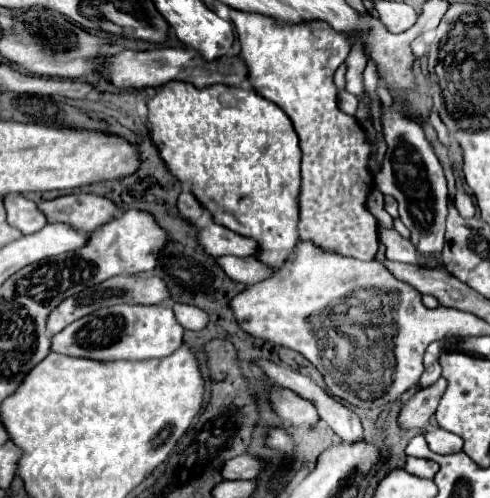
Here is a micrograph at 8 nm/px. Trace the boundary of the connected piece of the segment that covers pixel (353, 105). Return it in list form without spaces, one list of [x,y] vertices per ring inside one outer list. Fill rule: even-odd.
[[[341,90],[339,92],[339,106],[341,106],[341,110],[345,114],[355,116],[355,112],[357,112],[357,98],[353,94],[349,94],[347,90]]]

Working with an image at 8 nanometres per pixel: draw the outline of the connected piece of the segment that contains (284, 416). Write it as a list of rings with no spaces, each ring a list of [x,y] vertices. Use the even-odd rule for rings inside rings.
[[[269,384],[267,400],[269,400],[273,412],[289,426],[299,426],[299,424],[317,426],[317,422],[319,422],[315,406],[311,402],[299,398],[295,392],[291,392],[287,388]]]

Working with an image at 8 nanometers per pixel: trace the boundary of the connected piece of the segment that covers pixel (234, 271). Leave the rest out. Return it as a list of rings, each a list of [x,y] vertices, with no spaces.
[[[219,256],[215,260],[219,262],[219,266],[223,266],[223,272],[231,280],[241,282],[241,284],[255,284],[271,274],[271,270],[267,270],[257,258],[251,258],[251,256],[245,256],[245,258]]]

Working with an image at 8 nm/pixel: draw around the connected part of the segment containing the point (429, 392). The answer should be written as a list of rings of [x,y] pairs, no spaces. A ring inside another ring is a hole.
[[[439,378],[433,386],[419,390],[399,412],[399,426],[403,430],[421,430],[425,432],[429,428],[429,420],[437,410],[439,398],[445,392],[445,378]]]

